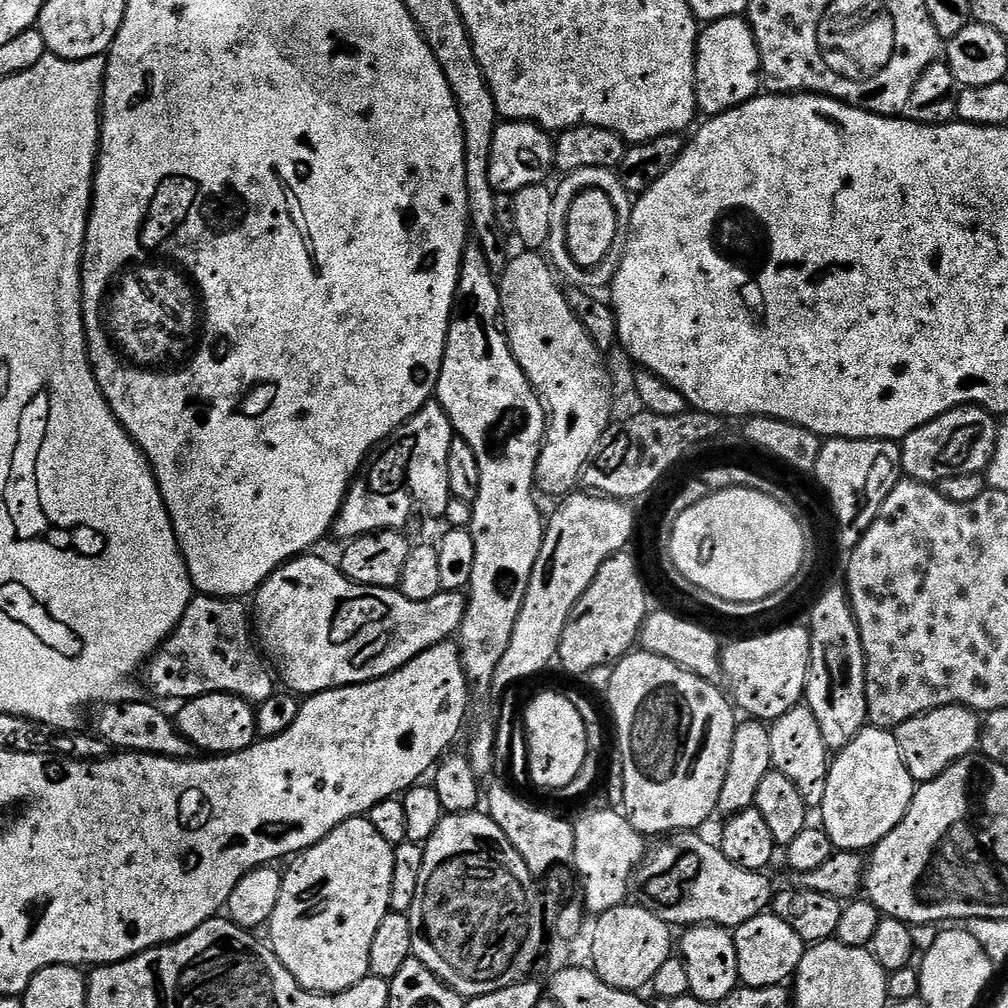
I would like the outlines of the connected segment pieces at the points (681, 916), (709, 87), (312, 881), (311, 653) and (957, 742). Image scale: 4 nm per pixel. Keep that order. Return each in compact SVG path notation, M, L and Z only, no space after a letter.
M696 830L671 833L670 838L659 841L656 849L645 855L644 863L636 869L634 877L634 900L640 907L650 910L658 918L662 918L669 926L684 924L717 924L719 928L734 930L740 924L750 922L750 918L765 915L769 911L774 895L774 887L767 880L764 872L746 870L721 852L715 843L700 837Z
M744 16L711 21L696 41L696 107L705 117L717 116L753 100L762 88L760 51Z
M355 816L353 820L342 822L312 848L299 853L289 864L292 865L288 872L283 873L278 906L274 906L274 914L268 919L272 952L307 992L345 992L369 975L370 945L374 942L378 925L392 906L390 882L394 878L393 845L388 844L378 830L374 830L367 818Z
M316 554L297 556L282 565L254 593L254 628L265 653L276 655L275 667L293 693L301 697L316 696L331 688L346 688L349 684L365 684L396 672L418 654L436 644L451 641L459 633L460 623L468 609L464 592L445 592L426 602L414 602L396 588L375 588L355 584L346 578L335 563Z
M955 704L923 712L920 716L902 722L895 728L894 735L902 750L906 770L910 770L913 780L923 782L941 776L951 764L958 762L963 756L973 755L980 742L981 727L982 720L977 713Z

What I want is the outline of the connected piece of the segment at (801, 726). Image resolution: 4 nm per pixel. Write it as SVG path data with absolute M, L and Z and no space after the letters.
M797 706L786 714L782 714L770 724L770 754L772 766L790 782L794 782L794 790L802 794L802 802L809 810L818 810L822 806L822 798L826 798L826 782L828 781L828 765L830 749L822 742L822 730L818 730L818 718L806 706Z

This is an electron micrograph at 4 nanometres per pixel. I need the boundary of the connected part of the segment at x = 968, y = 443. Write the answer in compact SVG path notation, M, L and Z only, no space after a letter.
M952 408L904 437L900 444L900 466L903 475L910 480L922 480L926 484L935 485L954 474L983 473L996 453L997 431L997 417L984 408Z

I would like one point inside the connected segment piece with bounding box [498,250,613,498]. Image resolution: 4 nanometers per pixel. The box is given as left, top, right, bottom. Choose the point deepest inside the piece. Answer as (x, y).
(563, 364)

